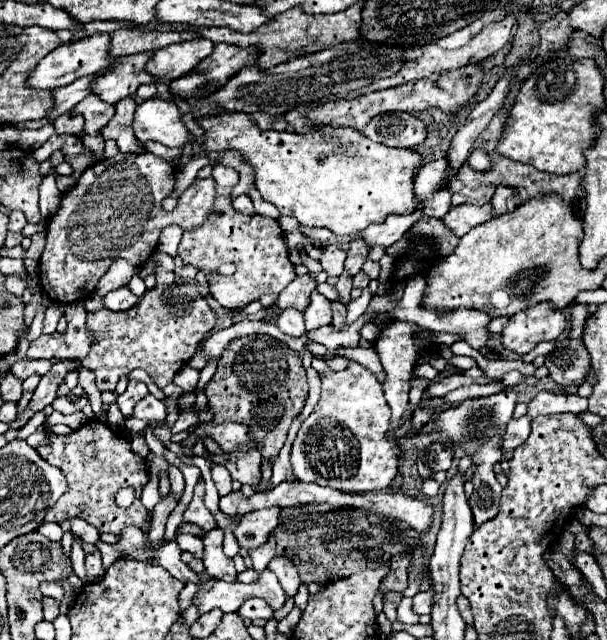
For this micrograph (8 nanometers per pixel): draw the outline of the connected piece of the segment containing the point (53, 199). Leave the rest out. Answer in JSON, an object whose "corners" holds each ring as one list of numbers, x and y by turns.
{"corners":[[53,172,43,178,43,184,39,186,39,194,41,194,41,198,39,198,41,216,43,216,45,220,49,220,51,216,55,216,55,212,57,212,57,208,59,208,59,200,61,200,61,192,59,192,57,186,55,186,55,176,53,176]]}

